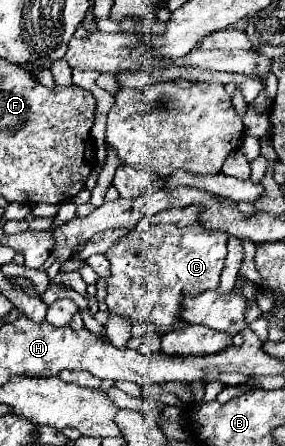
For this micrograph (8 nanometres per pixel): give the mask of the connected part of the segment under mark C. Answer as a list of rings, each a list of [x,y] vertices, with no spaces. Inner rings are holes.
[[[170,208],[138,220],[138,224],[104,254],[110,262],[110,276],[106,278],[108,310],[128,316],[132,322],[148,320],[162,330],[176,328],[182,320],[182,300],[186,296],[198,296],[206,290],[218,288],[226,258],[226,242],[226,232],[206,232],[202,228],[200,208]]]

